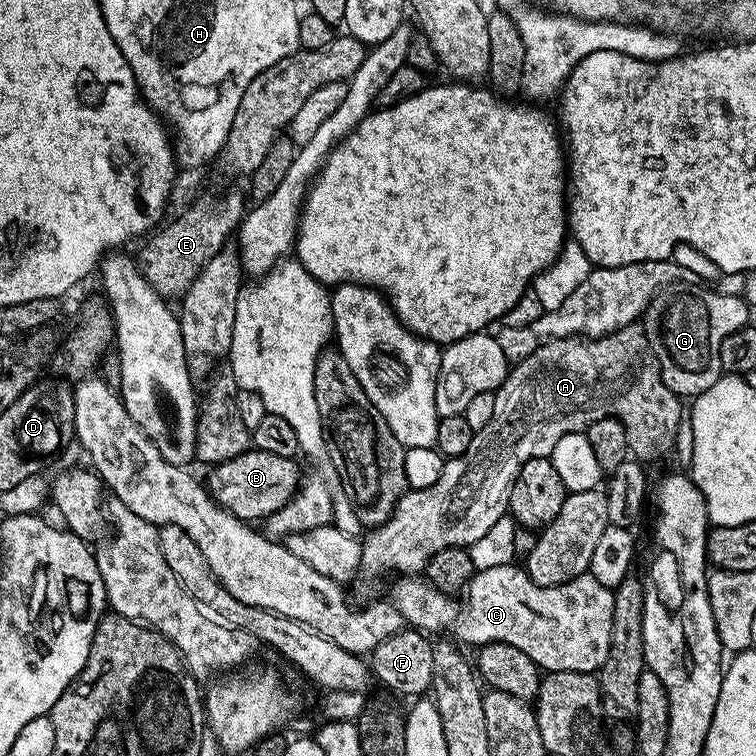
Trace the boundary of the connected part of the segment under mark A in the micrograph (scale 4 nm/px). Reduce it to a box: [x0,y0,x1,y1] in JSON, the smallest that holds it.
[360,322,681,578]

